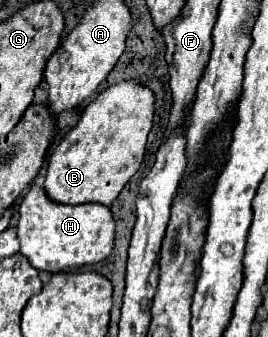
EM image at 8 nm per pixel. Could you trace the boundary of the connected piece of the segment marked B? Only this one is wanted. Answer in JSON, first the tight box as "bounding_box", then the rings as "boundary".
{"bounding_box":[43,81,153,207],"boundary":[[[135,81],[99,93],[83,111],[79,123],[49,155],[43,185],[47,197],[63,205],[101,203],[109,207],[143,163],[147,135],[153,125],[153,103],[153,91]]]}

